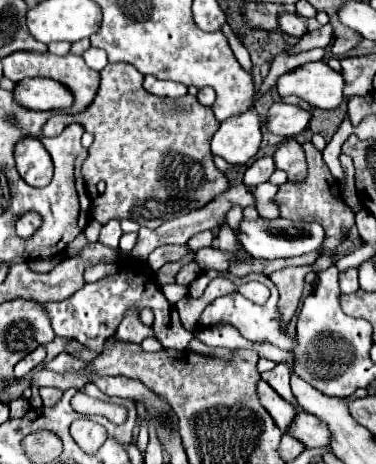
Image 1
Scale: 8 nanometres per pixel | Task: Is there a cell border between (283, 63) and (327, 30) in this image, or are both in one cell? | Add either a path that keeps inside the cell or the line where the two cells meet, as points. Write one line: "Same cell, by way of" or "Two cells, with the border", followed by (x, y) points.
Two cells, with the border (289, 52), (290, 54), (299, 54), (300, 52), (306, 52), (316, 48), (326, 48)

